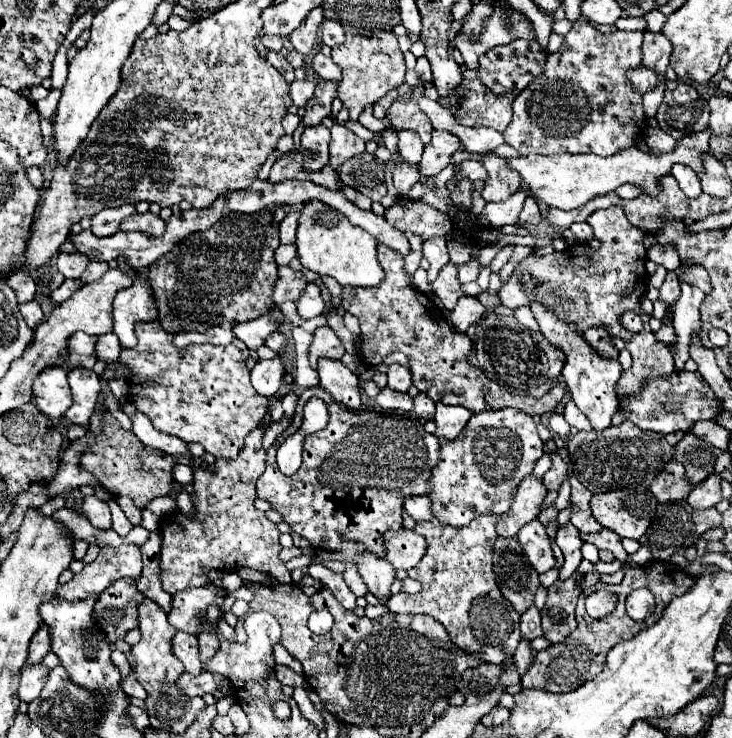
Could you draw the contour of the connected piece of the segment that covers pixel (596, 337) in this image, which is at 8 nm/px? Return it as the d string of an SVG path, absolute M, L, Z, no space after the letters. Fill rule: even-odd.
M590 329L588 333L584 333L584 337L588 337L586 341L592 343L592 347L600 349L604 357L618 359L618 349L612 345L612 337L610 337L608 331L604 331L604 329Z

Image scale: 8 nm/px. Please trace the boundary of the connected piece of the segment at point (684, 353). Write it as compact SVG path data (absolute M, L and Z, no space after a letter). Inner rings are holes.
M680 279L680 291L682 291L682 295L676 301L676 305L674 305L674 317L672 317L676 335L678 335L678 341L674 345L676 371L682 371L686 359L690 357L688 355L690 337L692 337L692 333L700 331L700 325L702 323L700 323L698 307L700 307L700 303L706 297L698 287L694 287L694 285L690 285L690 283L682 281L682 279Z

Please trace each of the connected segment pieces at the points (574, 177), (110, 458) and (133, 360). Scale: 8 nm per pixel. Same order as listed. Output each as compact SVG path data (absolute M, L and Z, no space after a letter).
M704 127L704 131L696 135L686 135L684 139L678 139L674 149L670 153L654 153L644 151L640 147L628 147L624 151L618 151L612 157L600 157L600 155L528 155L528 157L516 157L508 159L510 167L516 169L522 177L522 183L526 191L536 199L550 207L572 211L576 207L582 207L590 199L598 195L606 195L614 191L616 187L630 183L636 185L644 195L656 197L660 193L660 179L670 173L674 163L684 163L692 167L696 173L704 171L702 155L712 153L710 149L710 127Z
M104 413L102 419L104 419L102 433L80 455L80 465L86 471L90 471L92 475L96 475L100 485L104 489L108 489L114 497L126 495L134 501L136 507L144 509L144 507L148 507L148 503L152 499L156 499L160 495L168 495L168 491L172 491L172 485L174 485L174 479L172 479L168 467L170 469L174 467L174 459L152 455L152 453L144 451L142 443L136 439L136 435L122 429L120 423L110 413Z
M158 319L152 323L138 323L136 337L138 337L138 345L120 353L120 363L128 367L128 385L130 385L128 401L140 413L144 413L158 431L166 435L174 435L186 443L200 443L206 449L206 453L214 457L236 459L244 447L246 435L254 427L258 427L260 421L264 421L270 407L270 401L258 395L250 385L246 355L234 345L226 345L226 347L192 345L178 349L172 343L174 333L164 331Z

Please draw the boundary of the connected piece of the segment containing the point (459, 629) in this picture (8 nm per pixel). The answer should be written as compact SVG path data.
M480 515L474 523L460 529L444 525L436 517L418 521L416 531L426 537L428 553L418 567L408 571L408 577L418 579L422 591L416 595L398 593L388 601L388 607L394 613L426 613L440 621L452 643L486 663L502 663L510 659L520 643L520 615L502 597L492 571L492 549L498 537L496 521L498 515Z

